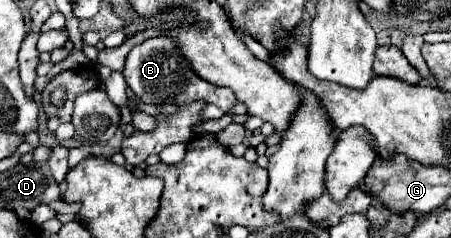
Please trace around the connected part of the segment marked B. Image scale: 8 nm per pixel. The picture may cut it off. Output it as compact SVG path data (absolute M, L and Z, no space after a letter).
M170 37L146 39L144 43L132 47L128 57L126 57L126 65L124 65L122 73L124 73L124 79L126 79L128 87L144 103L152 103L152 105L172 103L172 101L174 103L192 103L196 99L204 99L204 101L214 103L216 107L220 107L224 113L228 113L238 103L234 91L230 91L226 87L212 85L212 83L200 79L190 69L186 59L182 59L182 55L178 55L178 51L176 51Z

